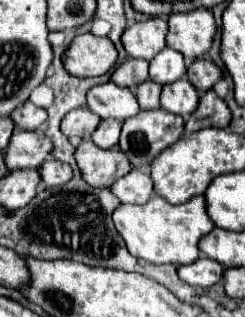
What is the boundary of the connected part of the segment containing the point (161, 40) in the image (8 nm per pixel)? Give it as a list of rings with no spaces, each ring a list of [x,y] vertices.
[[[153,17],[147,21],[127,25],[127,29],[121,35],[121,43],[131,57],[149,61],[157,51],[165,47],[165,35],[167,21],[163,17]]]

